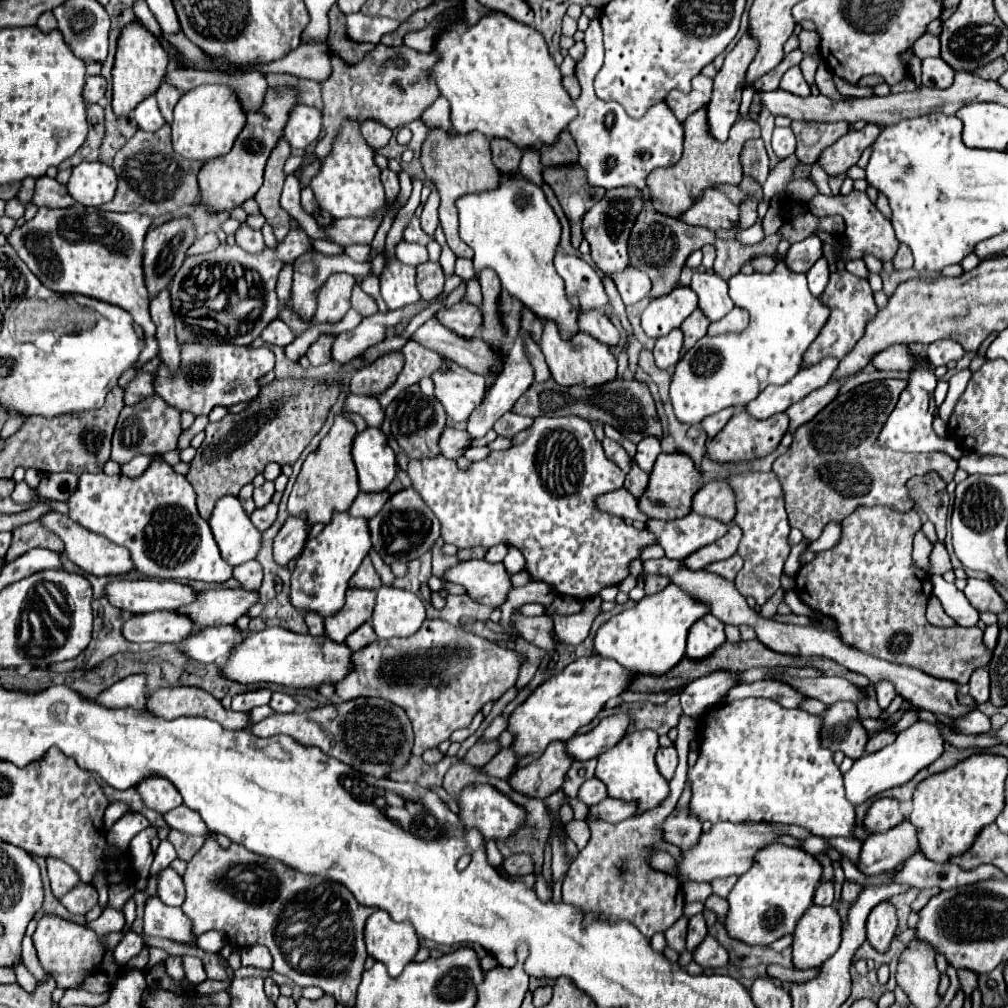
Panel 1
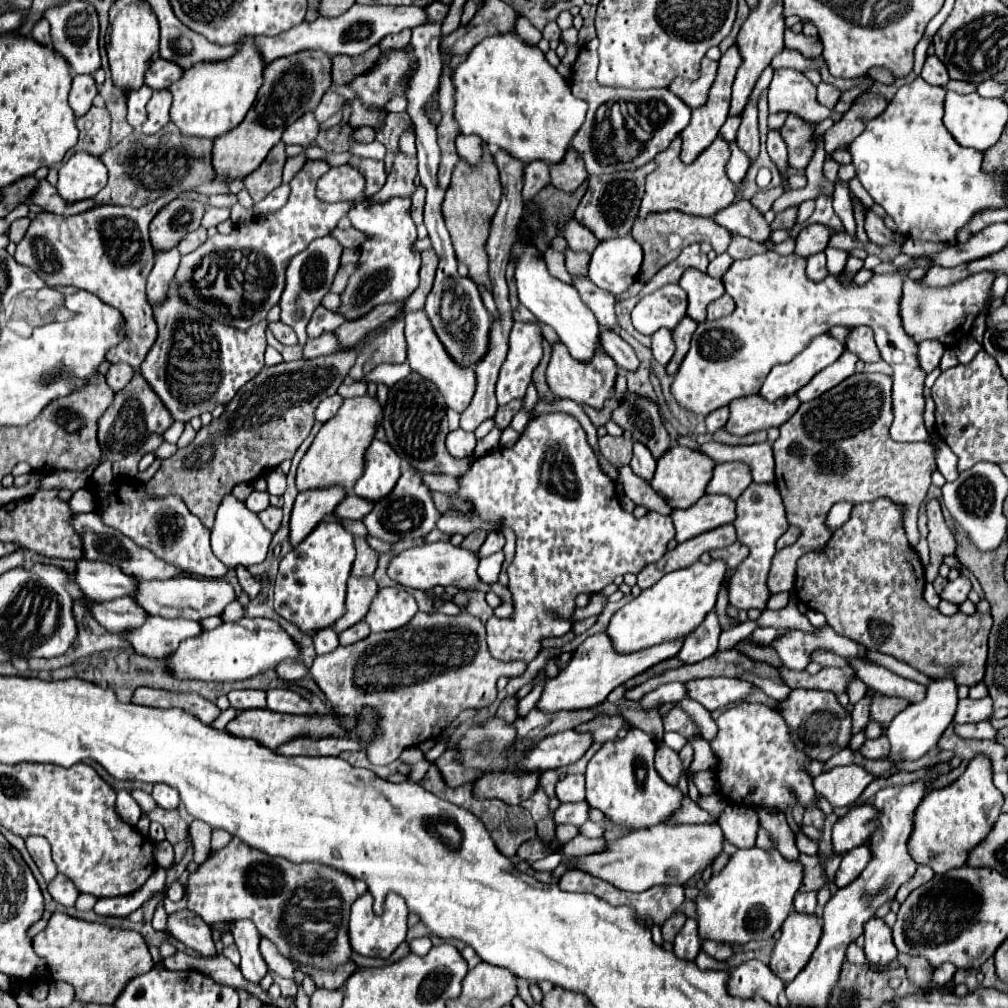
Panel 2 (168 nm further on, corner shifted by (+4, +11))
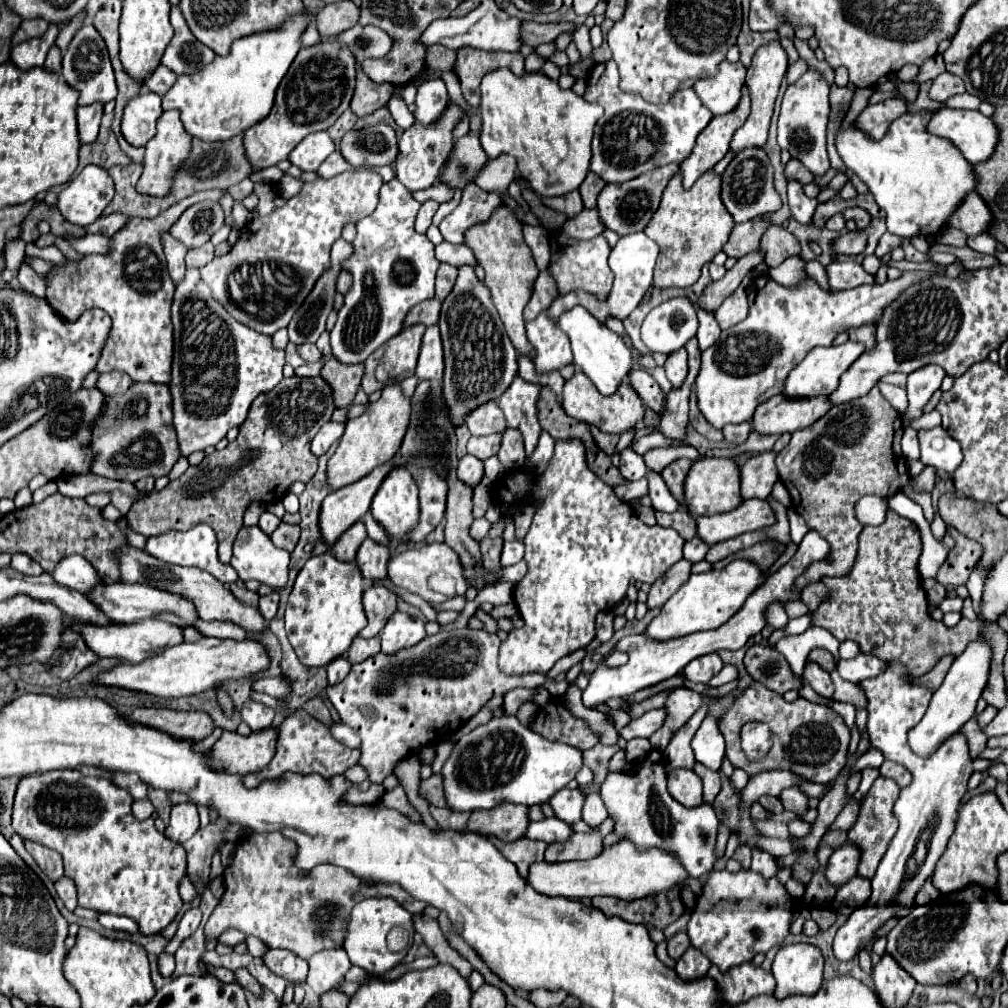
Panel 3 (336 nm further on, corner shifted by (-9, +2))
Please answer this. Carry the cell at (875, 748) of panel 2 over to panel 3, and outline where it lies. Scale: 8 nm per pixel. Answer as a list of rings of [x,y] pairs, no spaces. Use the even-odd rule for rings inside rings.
[[[885,761],[885,763],[879,767],[879,773],[881,773],[883,777],[895,779],[895,781],[897,781],[897,785],[899,785],[901,789],[903,789],[903,787],[907,787],[907,785],[913,781],[911,773],[909,773],[903,765],[893,763],[893,761]]]

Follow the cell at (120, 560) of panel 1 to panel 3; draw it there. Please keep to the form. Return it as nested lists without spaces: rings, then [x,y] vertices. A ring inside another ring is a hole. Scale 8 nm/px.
[[[131,545],[121,547],[117,557],[119,557],[119,565],[121,565],[121,581],[151,585],[155,589],[167,589],[169,593],[179,593],[195,605],[195,611],[199,613],[199,619],[203,619],[203,621],[231,621],[231,623],[239,625],[241,629],[245,629],[247,633],[263,633],[269,629],[267,621],[263,619],[263,615],[259,613],[257,607],[241,603],[221,581],[217,581],[213,575],[209,575],[201,569],[167,565]]]

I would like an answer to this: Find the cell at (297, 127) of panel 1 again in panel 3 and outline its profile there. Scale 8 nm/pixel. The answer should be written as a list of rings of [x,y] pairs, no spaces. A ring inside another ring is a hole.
[[[327,131],[307,135],[289,155],[291,165],[301,171],[317,171],[319,165],[335,151],[335,143],[327,135]]]

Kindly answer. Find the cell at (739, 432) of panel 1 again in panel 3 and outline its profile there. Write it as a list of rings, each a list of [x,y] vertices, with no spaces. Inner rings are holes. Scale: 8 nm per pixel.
[[[775,395],[757,407],[753,417],[753,429],[763,435],[795,433],[813,425],[831,407],[829,397],[805,397],[791,399],[787,395]]]

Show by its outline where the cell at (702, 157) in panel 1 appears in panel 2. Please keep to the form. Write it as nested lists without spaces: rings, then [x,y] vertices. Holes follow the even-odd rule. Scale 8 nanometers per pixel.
[[[678,134],[674,138],[674,144],[670,144],[666,152],[654,156],[656,168],[646,176],[646,194],[642,198],[642,206],[638,212],[640,218],[644,218],[650,212],[664,212],[672,208],[682,210],[686,214],[708,218],[714,212],[726,208],[734,200],[734,184],[730,184],[726,176],[726,160],[730,160],[730,142],[718,136],[704,152],[698,154],[698,158],[692,164],[684,164],[680,160],[680,146],[682,138]]]

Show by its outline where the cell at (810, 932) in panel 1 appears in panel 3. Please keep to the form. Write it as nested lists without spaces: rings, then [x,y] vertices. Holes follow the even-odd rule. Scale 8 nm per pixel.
[[[807,943],[785,945],[775,955],[771,973],[777,981],[775,997],[815,995],[823,983],[823,955]]]

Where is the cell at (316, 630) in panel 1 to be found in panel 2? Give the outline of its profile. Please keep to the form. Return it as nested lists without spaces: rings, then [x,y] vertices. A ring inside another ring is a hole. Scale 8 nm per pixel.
[[[320,628],[318,632],[312,634],[316,654],[328,654],[338,646],[338,634],[332,628]]]

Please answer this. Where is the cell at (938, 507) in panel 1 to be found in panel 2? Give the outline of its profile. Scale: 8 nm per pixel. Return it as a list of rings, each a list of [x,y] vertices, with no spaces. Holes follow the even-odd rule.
[[[938,498],[928,500],[926,504],[926,516],[928,516],[928,544],[930,544],[930,564],[926,566],[926,580],[934,582],[938,576],[938,566],[942,564],[942,556],[954,554],[956,550],[956,540],[950,528],[946,526],[940,510]]]

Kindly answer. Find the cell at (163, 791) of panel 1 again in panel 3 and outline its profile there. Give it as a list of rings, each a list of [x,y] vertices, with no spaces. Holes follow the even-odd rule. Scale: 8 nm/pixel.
[[[179,803],[171,809],[171,823],[165,829],[165,835],[177,843],[185,843],[191,839],[199,829],[197,807],[195,803]]]

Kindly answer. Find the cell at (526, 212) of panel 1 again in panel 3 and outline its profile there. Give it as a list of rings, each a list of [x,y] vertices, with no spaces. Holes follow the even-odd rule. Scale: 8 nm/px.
[[[575,307],[571,311],[565,311],[559,317],[559,327],[569,335],[571,349],[573,349],[573,363],[593,381],[593,385],[599,389],[601,395],[613,395],[615,389],[627,379],[629,371],[633,369],[633,355],[631,349],[625,345],[625,341],[607,329],[603,323],[595,321],[583,307]]]

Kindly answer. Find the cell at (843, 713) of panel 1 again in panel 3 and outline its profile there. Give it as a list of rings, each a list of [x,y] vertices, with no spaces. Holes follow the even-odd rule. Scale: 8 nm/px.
[[[753,681],[719,717],[719,731],[725,737],[725,757],[731,761],[735,769],[743,769],[749,777],[761,773],[765,769],[787,769],[805,781],[811,783],[829,783],[837,779],[841,769],[847,763],[847,745],[849,745],[849,729],[845,727],[843,719],[829,709],[827,705],[819,705],[799,697],[793,703],[787,703],[781,695],[769,691],[765,685]],[[759,721],[767,723],[771,733],[775,733],[775,745],[771,745],[771,753],[767,757],[759,757],[759,761],[747,759],[741,749],[739,729],[741,723]]]

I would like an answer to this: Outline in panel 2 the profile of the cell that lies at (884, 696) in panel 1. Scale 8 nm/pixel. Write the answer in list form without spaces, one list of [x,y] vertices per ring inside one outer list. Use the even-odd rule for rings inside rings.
[[[870,694],[868,696],[864,696],[856,706],[854,706],[854,712],[852,712],[852,734],[856,734],[856,732],[860,732],[866,724],[868,724],[868,720],[870,720]]]

